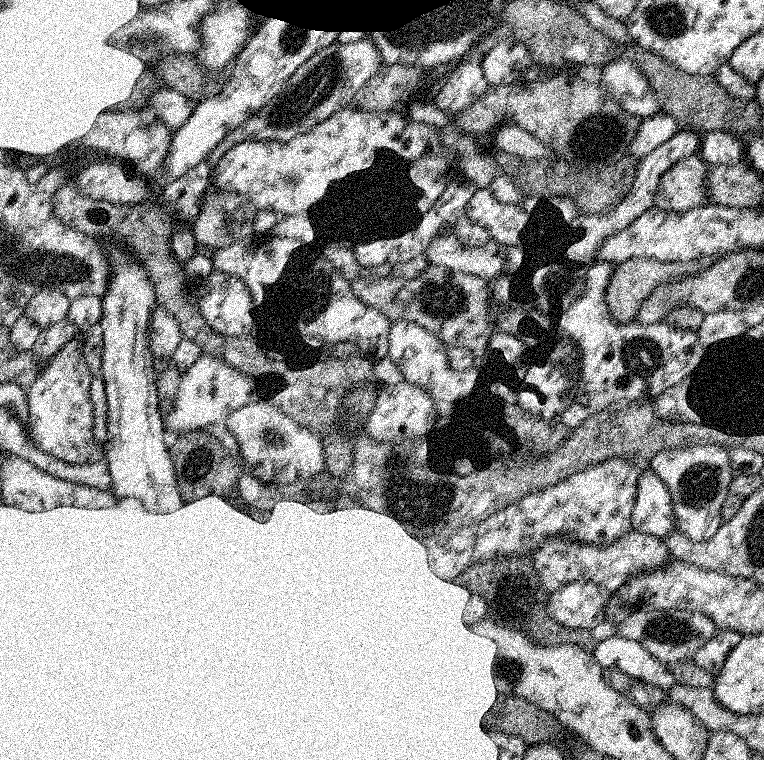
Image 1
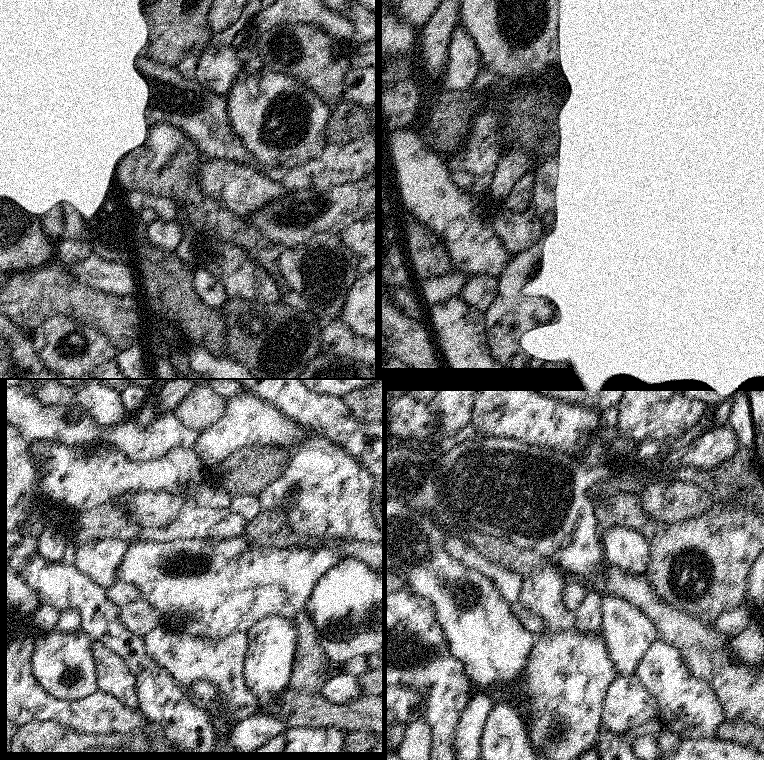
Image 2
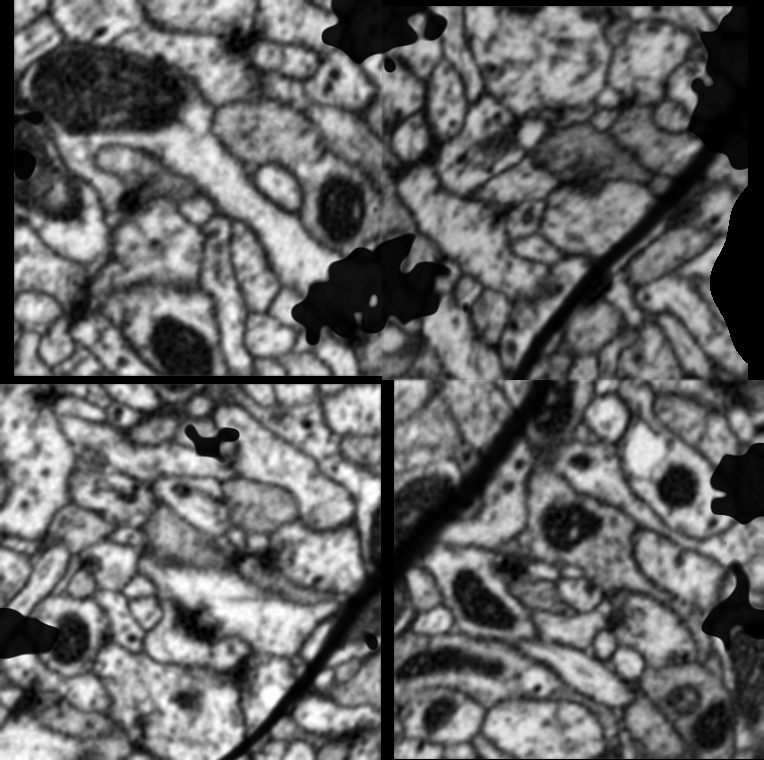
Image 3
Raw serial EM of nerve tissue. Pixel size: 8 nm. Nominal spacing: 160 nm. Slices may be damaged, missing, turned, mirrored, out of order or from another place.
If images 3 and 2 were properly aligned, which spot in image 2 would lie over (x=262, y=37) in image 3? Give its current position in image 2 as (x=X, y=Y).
(x=626, y=430)

